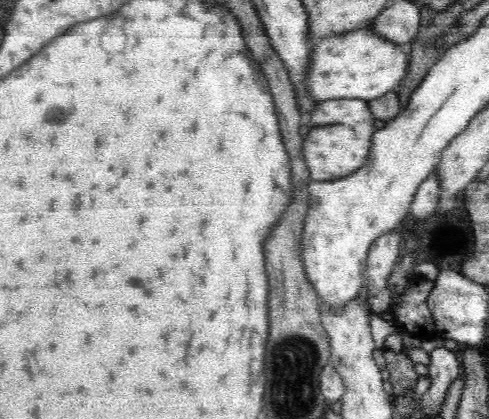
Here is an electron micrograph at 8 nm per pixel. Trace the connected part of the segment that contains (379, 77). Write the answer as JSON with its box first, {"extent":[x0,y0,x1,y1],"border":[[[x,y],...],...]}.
{"extent":[306,27,411,101],"border":[[[370,27],[314,40],[306,89],[315,101],[332,99],[374,100],[402,84],[409,74],[411,54],[408,47],[392,43]]]}

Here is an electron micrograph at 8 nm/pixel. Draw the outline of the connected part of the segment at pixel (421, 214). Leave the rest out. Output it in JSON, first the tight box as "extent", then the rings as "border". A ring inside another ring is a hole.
{"extent":[409,172,440,222],"border":[[[433,172],[418,186],[409,213],[416,222],[428,222],[437,214],[438,200],[440,200],[440,179],[438,173]]]}

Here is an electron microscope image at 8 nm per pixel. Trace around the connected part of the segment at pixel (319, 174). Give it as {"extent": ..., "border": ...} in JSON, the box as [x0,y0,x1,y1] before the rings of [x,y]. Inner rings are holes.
{"extent":[303,121,376,182],"border":[[[371,121],[358,122],[352,126],[347,124],[311,126],[303,144],[309,176],[314,181],[327,182],[344,178],[362,168],[368,160],[368,152],[372,148],[372,134],[376,130]]]}

